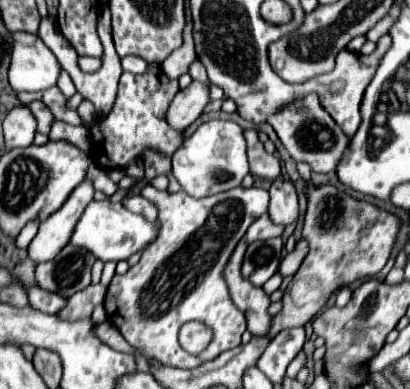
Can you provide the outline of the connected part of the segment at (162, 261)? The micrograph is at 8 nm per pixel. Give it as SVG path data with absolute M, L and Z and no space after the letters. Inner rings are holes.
M146 183L140 195L158 205L160 237L144 249L134 267L124 275L114 275L112 293L108 287L104 301L108 319L132 347L140 347L162 365L180 369L200 367L222 351L240 345L240 337L246 331L246 317L236 309L228 293L224 267L252 221L266 213L268 191L262 187L236 187L214 197L192 199L184 191L170 195ZM188 321L200 321L214 331L214 339L200 355L190 355L178 343L178 331Z

